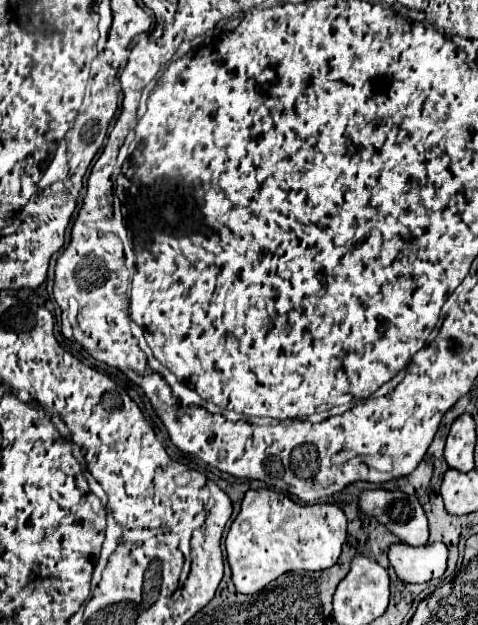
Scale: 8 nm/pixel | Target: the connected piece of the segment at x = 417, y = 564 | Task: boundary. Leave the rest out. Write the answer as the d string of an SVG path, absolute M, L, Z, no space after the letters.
M397 543L389 549L389 561L395 573L407 583L427 583L431 579L443 577L447 569L447 557L449 549L445 543L433 543L423 547Z

